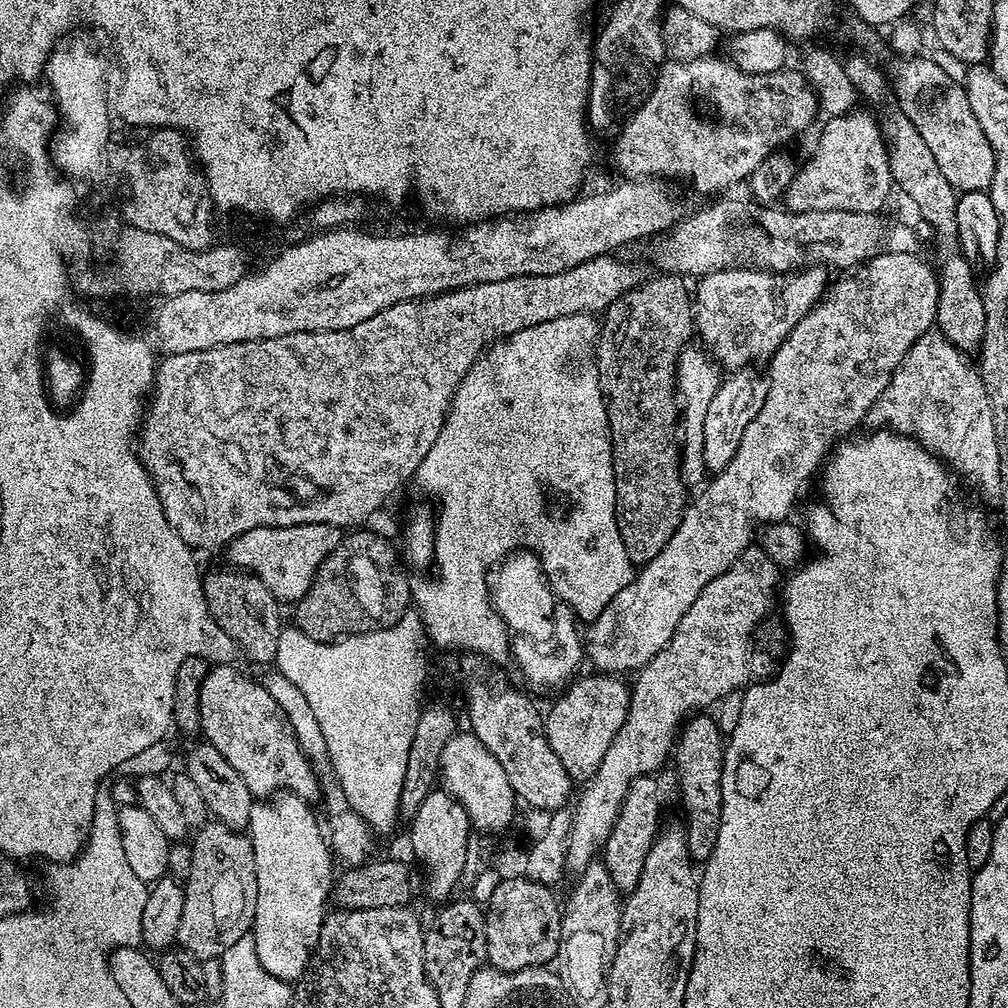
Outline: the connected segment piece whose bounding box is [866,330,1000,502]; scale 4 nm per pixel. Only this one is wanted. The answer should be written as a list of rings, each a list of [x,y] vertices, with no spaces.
[[[930,330],[914,342],[898,370],[890,378],[886,390],[874,402],[866,420],[873,429],[888,430],[910,436],[926,451],[939,456],[957,477],[968,476],[972,484],[980,484],[980,492],[992,502],[1000,499],[1000,451],[994,426],[994,410],[986,394],[980,369],[967,355],[954,346],[939,330]]]

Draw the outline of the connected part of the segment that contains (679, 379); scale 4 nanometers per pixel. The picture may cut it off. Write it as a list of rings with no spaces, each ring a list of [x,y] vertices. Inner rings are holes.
[[[685,347],[676,363],[676,394],[678,397],[678,439],[680,442],[680,471],[689,485],[699,485],[705,479],[703,460],[703,422],[722,381],[722,369],[703,347]]]

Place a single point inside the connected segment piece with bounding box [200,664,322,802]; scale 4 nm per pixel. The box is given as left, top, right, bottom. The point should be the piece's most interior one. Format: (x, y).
(237, 716)

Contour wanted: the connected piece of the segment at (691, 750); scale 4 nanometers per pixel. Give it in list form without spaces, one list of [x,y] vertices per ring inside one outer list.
[[[696,714],[684,721],[676,737],[674,764],[680,775],[680,800],[684,803],[682,827],[686,834],[686,846],[693,861],[709,860],[714,854],[714,842],[718,842],[718,826],[722,826],[722,766],[724,765],[725,737],[717,721],[708,714]]]

